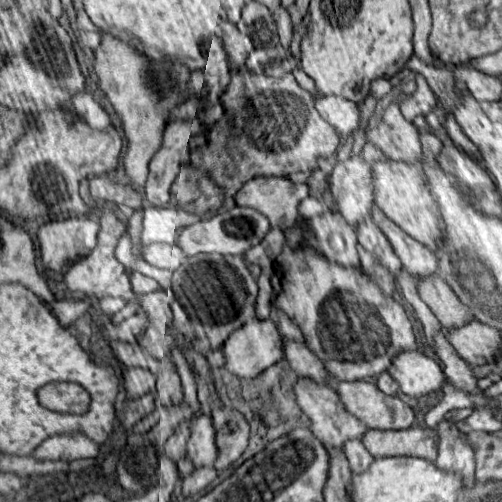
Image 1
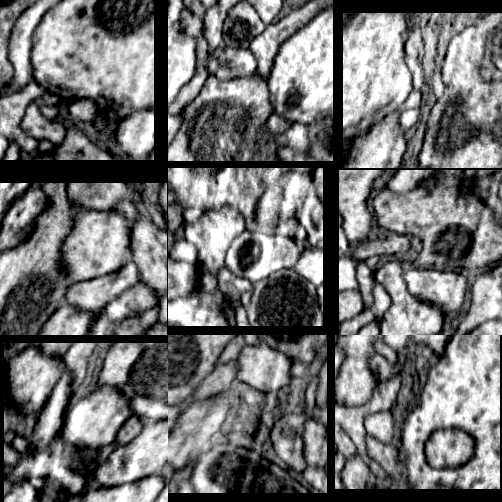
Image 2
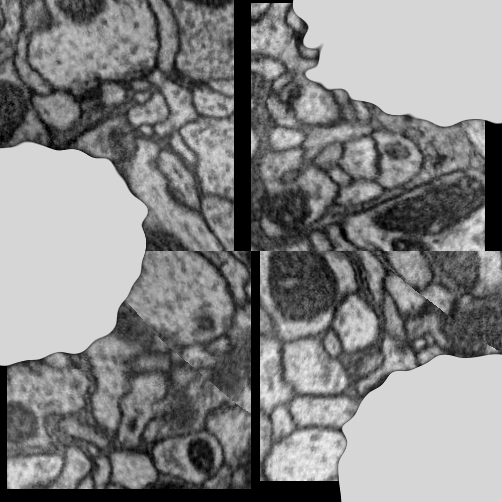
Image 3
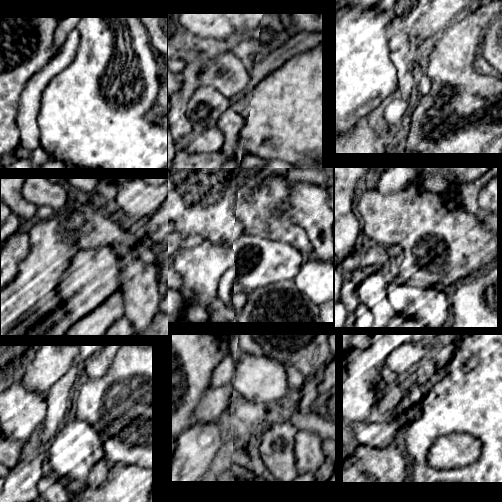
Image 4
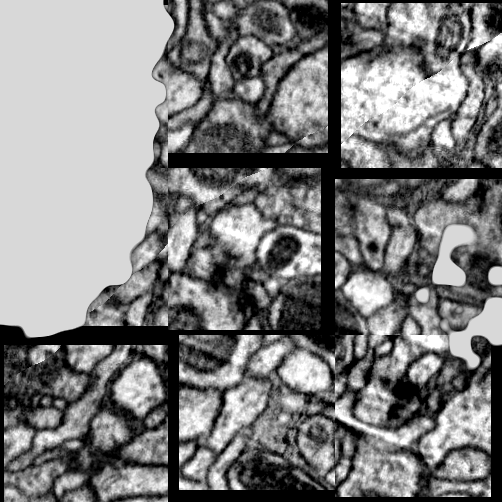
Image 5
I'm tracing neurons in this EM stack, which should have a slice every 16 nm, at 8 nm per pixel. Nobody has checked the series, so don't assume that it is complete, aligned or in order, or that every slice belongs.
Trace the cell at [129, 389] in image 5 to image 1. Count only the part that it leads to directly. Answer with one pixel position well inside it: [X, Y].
[417, 377]

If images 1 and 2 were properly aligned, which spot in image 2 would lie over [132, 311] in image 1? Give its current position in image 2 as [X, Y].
[376, 347]

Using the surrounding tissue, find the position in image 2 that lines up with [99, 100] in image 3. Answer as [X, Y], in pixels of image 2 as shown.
[97, 118]

